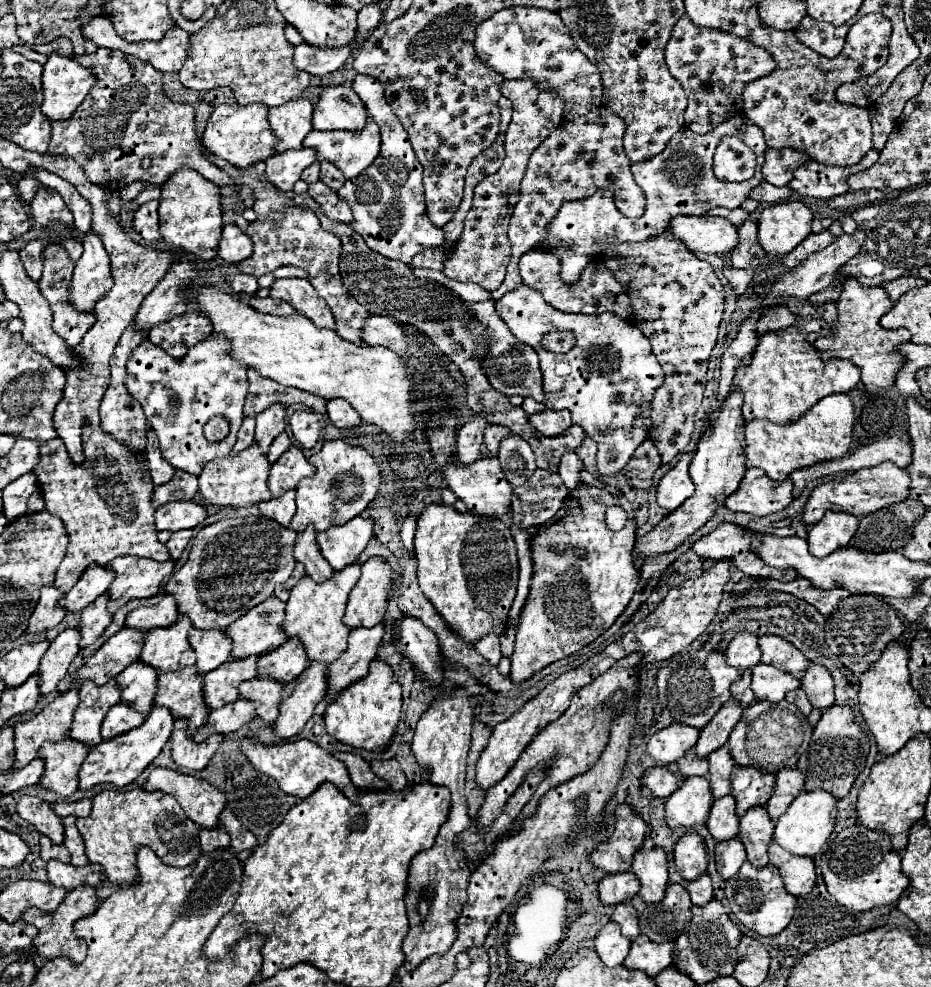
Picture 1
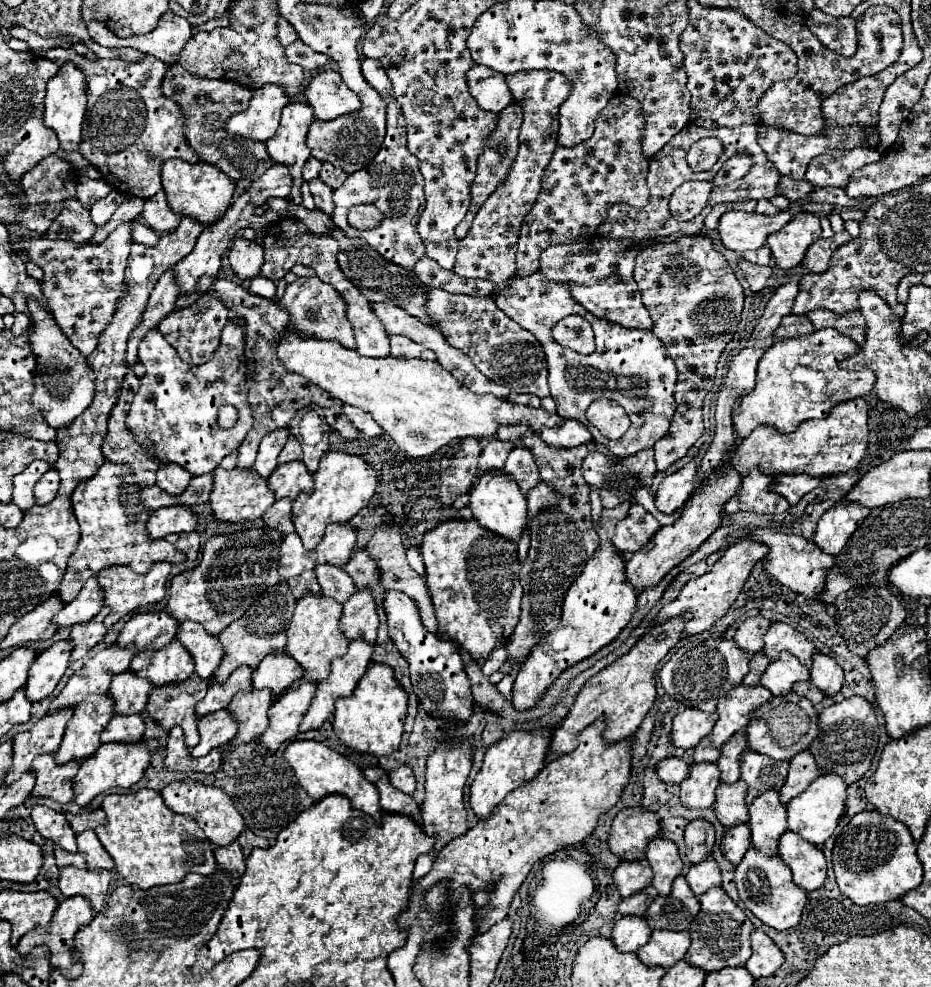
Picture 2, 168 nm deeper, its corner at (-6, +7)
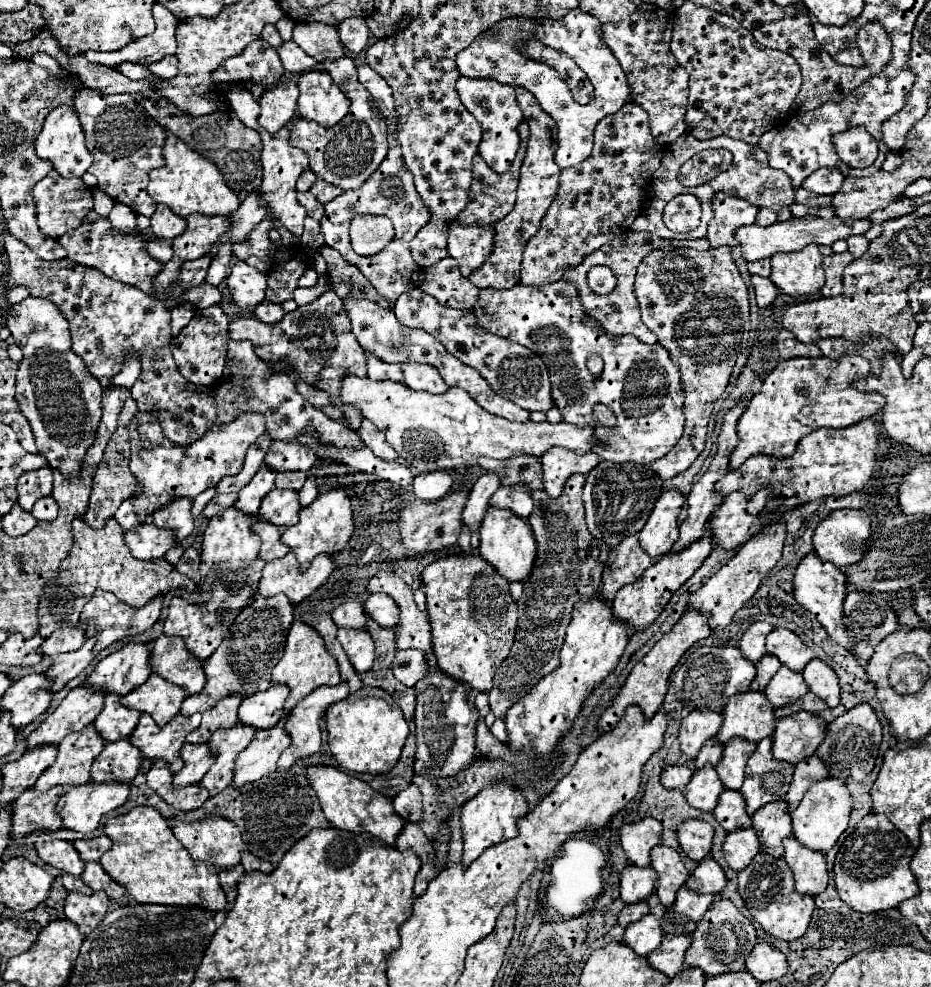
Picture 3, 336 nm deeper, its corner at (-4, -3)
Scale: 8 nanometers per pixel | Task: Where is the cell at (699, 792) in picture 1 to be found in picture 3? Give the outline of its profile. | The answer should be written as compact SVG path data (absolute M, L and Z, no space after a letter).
M712 765L698 769L688 785L684 787L686 801L702 811L714 811L718 803L718 795L724 791L724 785L720 783L720 777Z

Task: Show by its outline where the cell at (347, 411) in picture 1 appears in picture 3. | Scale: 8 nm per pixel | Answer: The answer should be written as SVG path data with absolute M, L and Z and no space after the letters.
M368 419L362 421L362 427L360 427L358 435L360 435L362 441L372 449L372 453L374 453L376 457L380 457L380 459L384 459L384 461L394 461L394 459L398 459L398 453L386 443L384 433L378 431Z

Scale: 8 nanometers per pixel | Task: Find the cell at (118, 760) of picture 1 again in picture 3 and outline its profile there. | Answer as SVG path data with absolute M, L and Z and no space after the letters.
M90 781L86 785L70 787L70 791L62 795L56 805L56 811L62 817L62 827L74 829L80 833L92 833L100 825L100 817L124 805L124 801L128 799L128 793L130 793L130 787L124 783L92 783Z

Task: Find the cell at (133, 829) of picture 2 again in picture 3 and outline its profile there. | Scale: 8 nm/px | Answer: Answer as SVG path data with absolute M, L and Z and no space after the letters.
M136 807L126 815L110 817L104 833L112 839L112 849L104 853L102 867L138 903L202 907L212 913L226 909L226 895L218 883L220 871L210 863L194 861L174 837L170 823L154 807Z

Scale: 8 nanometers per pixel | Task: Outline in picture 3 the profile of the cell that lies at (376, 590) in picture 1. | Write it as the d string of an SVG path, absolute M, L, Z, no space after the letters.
M338 629L338 641L356 673L364 673L374 663L374 643L366 629Z

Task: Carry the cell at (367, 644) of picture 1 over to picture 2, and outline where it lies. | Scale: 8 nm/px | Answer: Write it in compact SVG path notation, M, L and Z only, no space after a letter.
M366 639L350 641L348 653L332 661L330 675L326 677L326 681L322 681L322 685L318 685L316 697L312 699L312 705L300 723L300 731L318 729L332 715L334 701L340 697L348 697L352 693L352 689L366 673L372 653L374 645Z

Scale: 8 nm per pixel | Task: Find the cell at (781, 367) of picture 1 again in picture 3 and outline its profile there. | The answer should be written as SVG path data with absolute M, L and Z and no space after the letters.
M826 357L826 365L816 369L814 359L788 359L766 377L760 393L756 393L748 409L738 421L738 445L730 455L730 469L738 469L752 455L790 457L796 451L798 441L820 427L850 427L868 419L884 409L886 399L878 393L862 393L854 387L836 387L828 377L828 369L834 369L834 361Z

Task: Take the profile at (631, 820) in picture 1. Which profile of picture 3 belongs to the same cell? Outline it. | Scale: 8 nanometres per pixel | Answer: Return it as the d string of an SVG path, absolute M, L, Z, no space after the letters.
M652 817L624 825L620 829L620 841L628 855L628 861L632 861L638 867L648 867L650 851L660 843L660 835L662 835L662 825Z

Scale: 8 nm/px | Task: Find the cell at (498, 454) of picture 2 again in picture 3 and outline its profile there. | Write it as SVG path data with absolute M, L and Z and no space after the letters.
M494 473L482 475L476 481L476 485L472 487L472 491L468 495L468 501L466 501L466 507L464 507L464 515L462 515L464 525L472 533L478 533L478 527L484 519L484 511L488 509L488 501L498 487L500 487L500 477L494 475Z

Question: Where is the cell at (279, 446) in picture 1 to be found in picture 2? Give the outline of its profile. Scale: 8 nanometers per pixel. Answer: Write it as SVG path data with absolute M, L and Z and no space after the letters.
M294 435L288 437L282 453L278 455L278 461L280 463L288 463L288 461L294 461L294 459L302 459L302 449L300 449L300 443Z

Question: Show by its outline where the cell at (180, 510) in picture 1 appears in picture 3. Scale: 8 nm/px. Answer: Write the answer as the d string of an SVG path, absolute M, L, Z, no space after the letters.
M154 523L132 527L124 533L124 543L128 543L132 555L136 559L160 559L166 555L168 549L176 547L172 531L162 531L160 527L154 527Z

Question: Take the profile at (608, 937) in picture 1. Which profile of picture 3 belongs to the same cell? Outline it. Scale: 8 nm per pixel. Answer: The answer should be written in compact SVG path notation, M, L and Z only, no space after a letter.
M646 915L644 919L626 927L624 943L634 949L638 955L646 957L662 943L662 927L654 915Z

